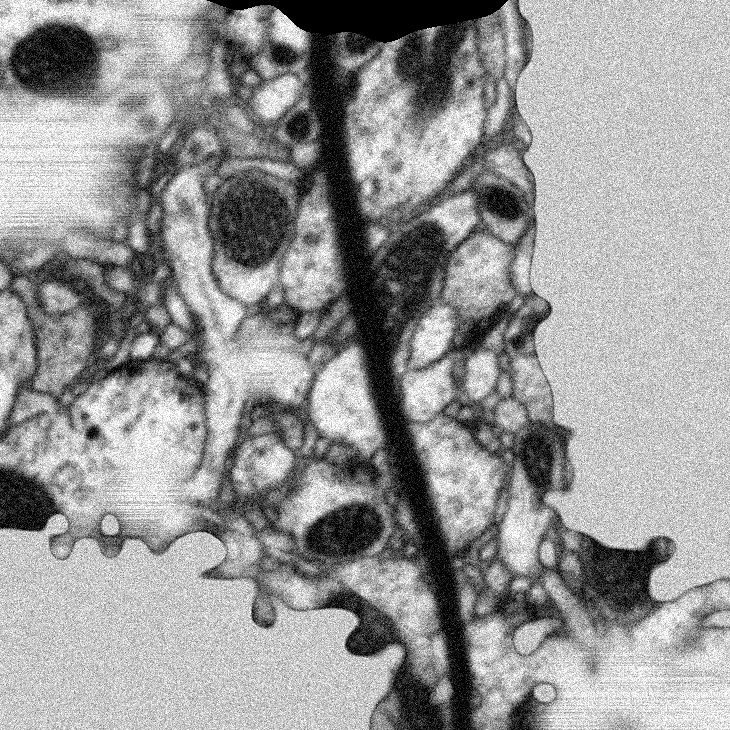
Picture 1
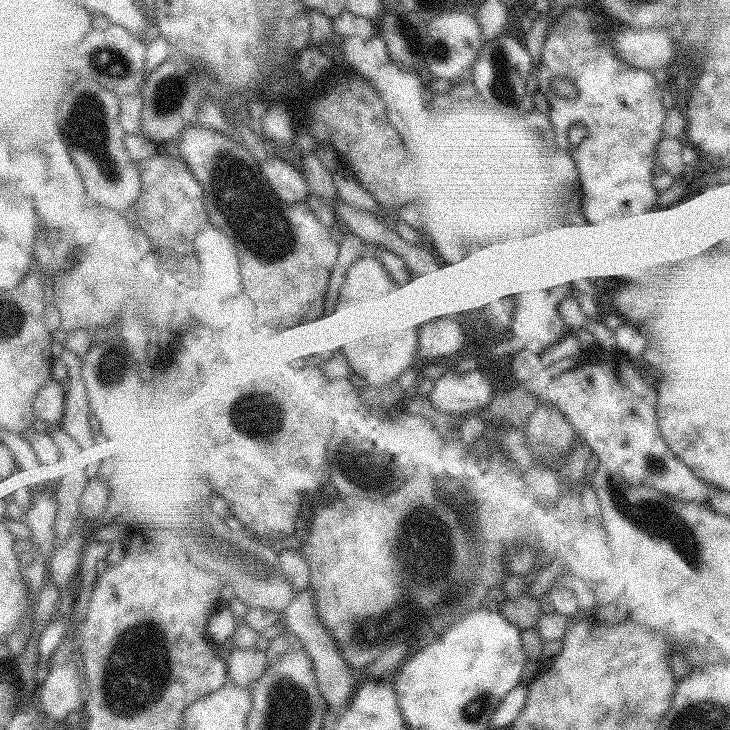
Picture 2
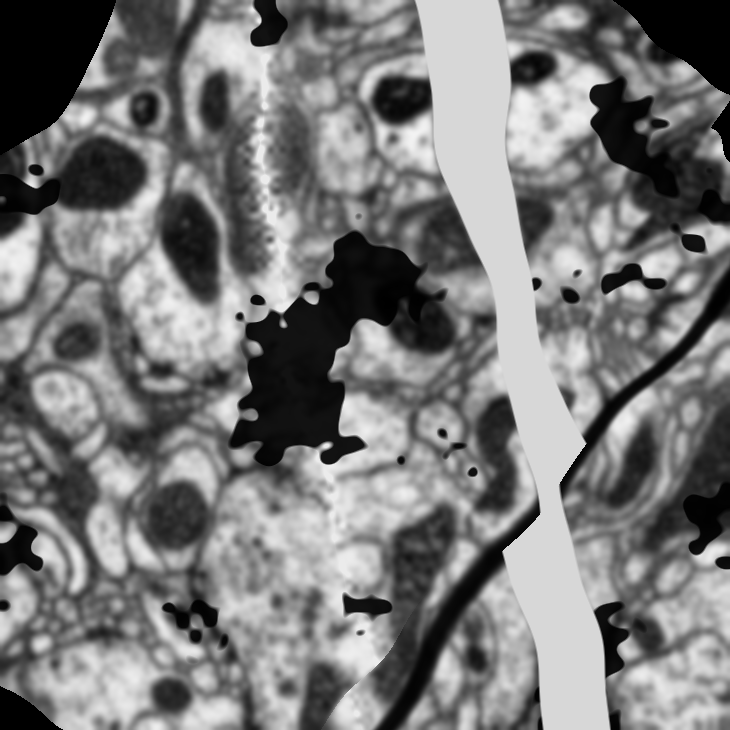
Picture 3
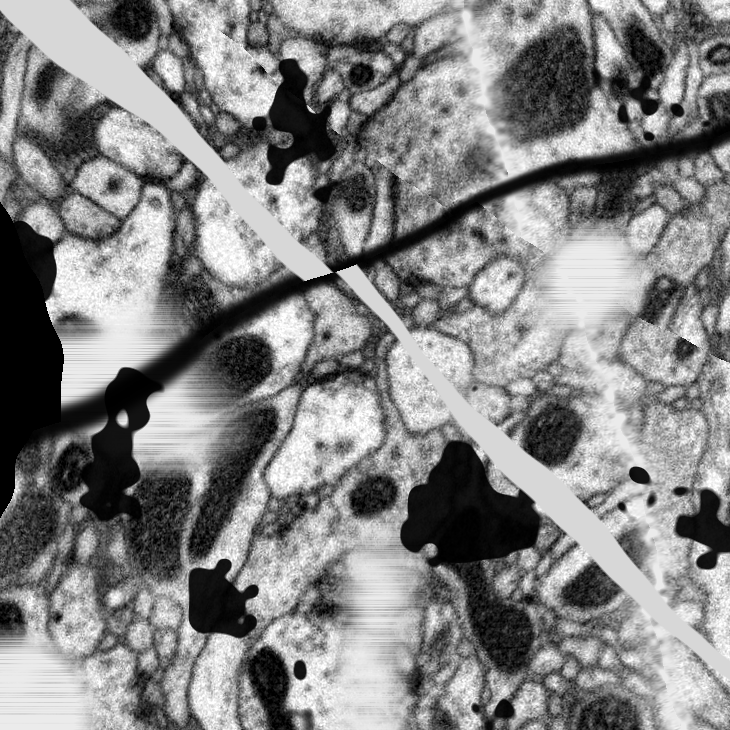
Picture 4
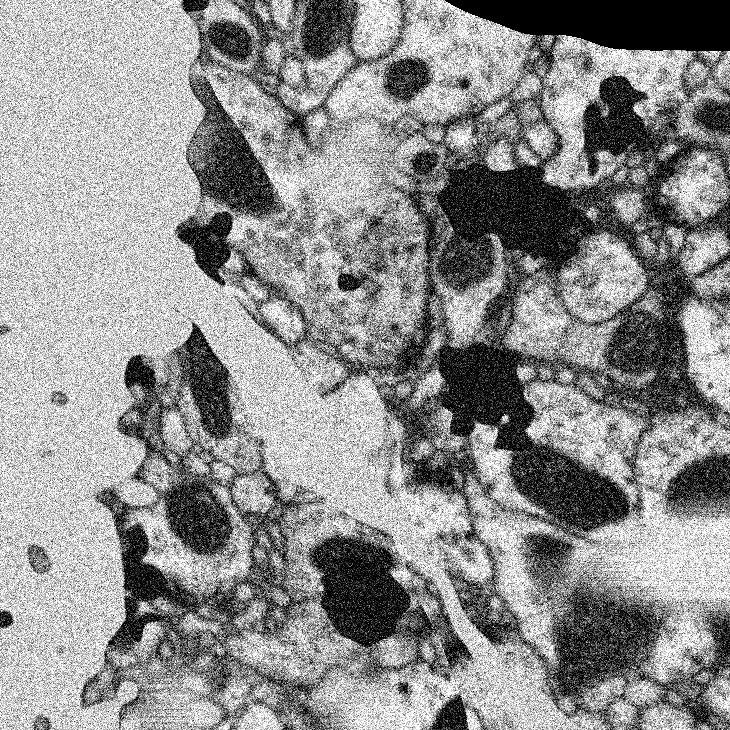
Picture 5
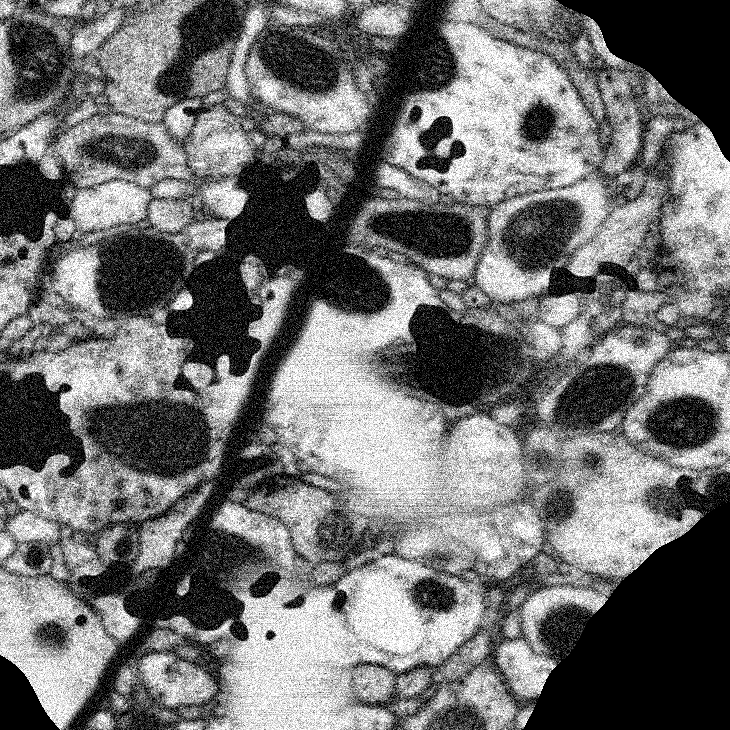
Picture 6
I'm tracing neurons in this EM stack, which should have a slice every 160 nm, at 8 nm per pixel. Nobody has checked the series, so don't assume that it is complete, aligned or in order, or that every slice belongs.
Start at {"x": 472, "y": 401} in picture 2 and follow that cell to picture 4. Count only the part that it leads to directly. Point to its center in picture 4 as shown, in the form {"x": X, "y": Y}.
{"x": 339, "y": 419}

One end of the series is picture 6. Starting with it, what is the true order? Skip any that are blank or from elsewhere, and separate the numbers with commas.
6, 4, 5, 3, 1, 2

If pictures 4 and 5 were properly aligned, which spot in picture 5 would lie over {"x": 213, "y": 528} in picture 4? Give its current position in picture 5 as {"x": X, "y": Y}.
{"x": 552, "y": 619}

